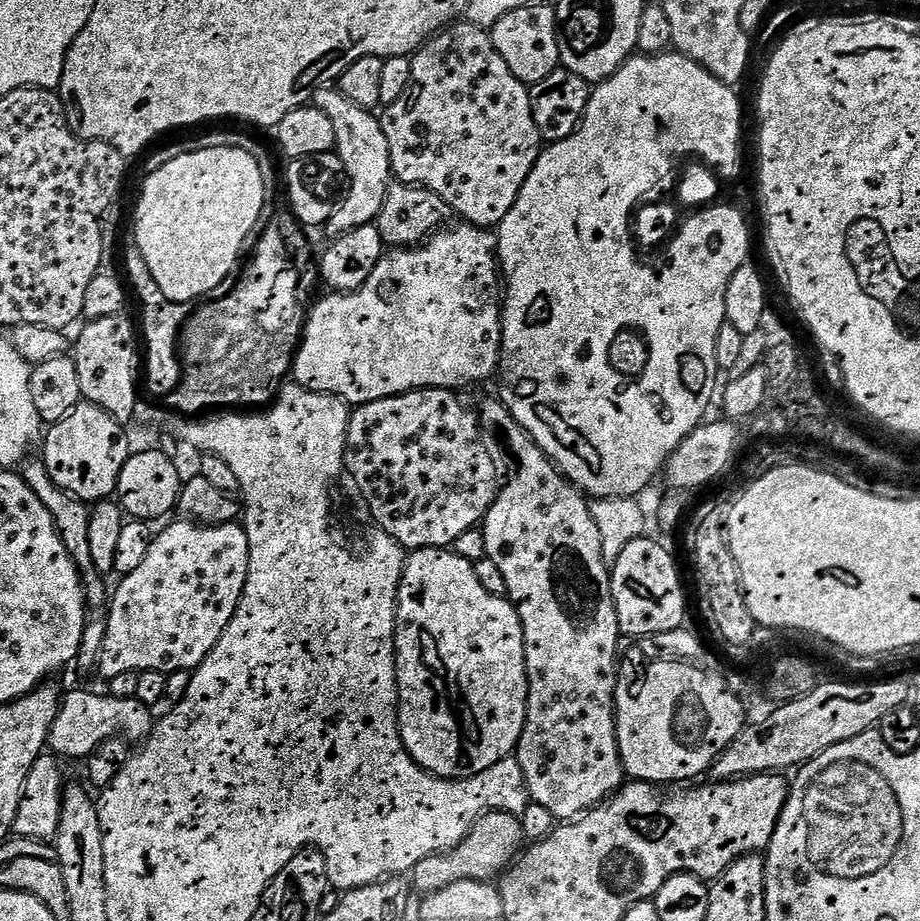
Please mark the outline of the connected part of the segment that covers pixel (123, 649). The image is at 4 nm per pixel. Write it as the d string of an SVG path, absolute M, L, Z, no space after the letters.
M183 518L177 521L153 535L142 566L123 577L111 593L106 642L98 665L105 681L127 672L191 673L218 646L218 638L222 638L230 618L234 618L234 610L238 610L250 566L250 542L243 523L197 524Z

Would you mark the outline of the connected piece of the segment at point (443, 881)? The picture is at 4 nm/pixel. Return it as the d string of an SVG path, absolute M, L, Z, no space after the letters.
M486 812L484 815L476 819L476 825L471 828L457 848L450 849L449 852L440 852L437 856L430 858L422 858L422 862L418 862L418 866L412 869L410 873L410 884L413 889L416 888L420 894L429 892L437 892L446 886L453 884L458 880L483 880L485 882L495 881L504 875L512 866L512 861L519 857L522 849L525 847L526 841L522 834L522 826L520 825L520 817L515 812Z

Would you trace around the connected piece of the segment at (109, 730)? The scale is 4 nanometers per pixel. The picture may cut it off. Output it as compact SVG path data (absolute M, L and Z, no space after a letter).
M72 692L61 699L58 718L52 723L48 735L48 748L57 757L69 756L72 760L84 762L95 748L106 742L106 738L122 736L129 742L143 742L153 727L153 709L147 708L141 700L114 698L107 694L99 696L96 692Z

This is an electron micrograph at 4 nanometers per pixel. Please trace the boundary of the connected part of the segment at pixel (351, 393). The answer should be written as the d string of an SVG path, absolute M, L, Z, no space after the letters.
M463 222L457 225L457 228L449 227L447 230L437 232L419 246L385 251L378 266L374 266L374 274L366 278L366 282L357 292L328 294L325 300L318 301L316 305L313 303L294 357L295 383L312 392L327 392L330 396L339 396L349 405L359 406L387 396L400 396L404 392L412 392L415 388L460 390L463 384L476 384L479 380L490 379L491 376L493 379L500 367L502 342L502 273L496 255L496 232Z

